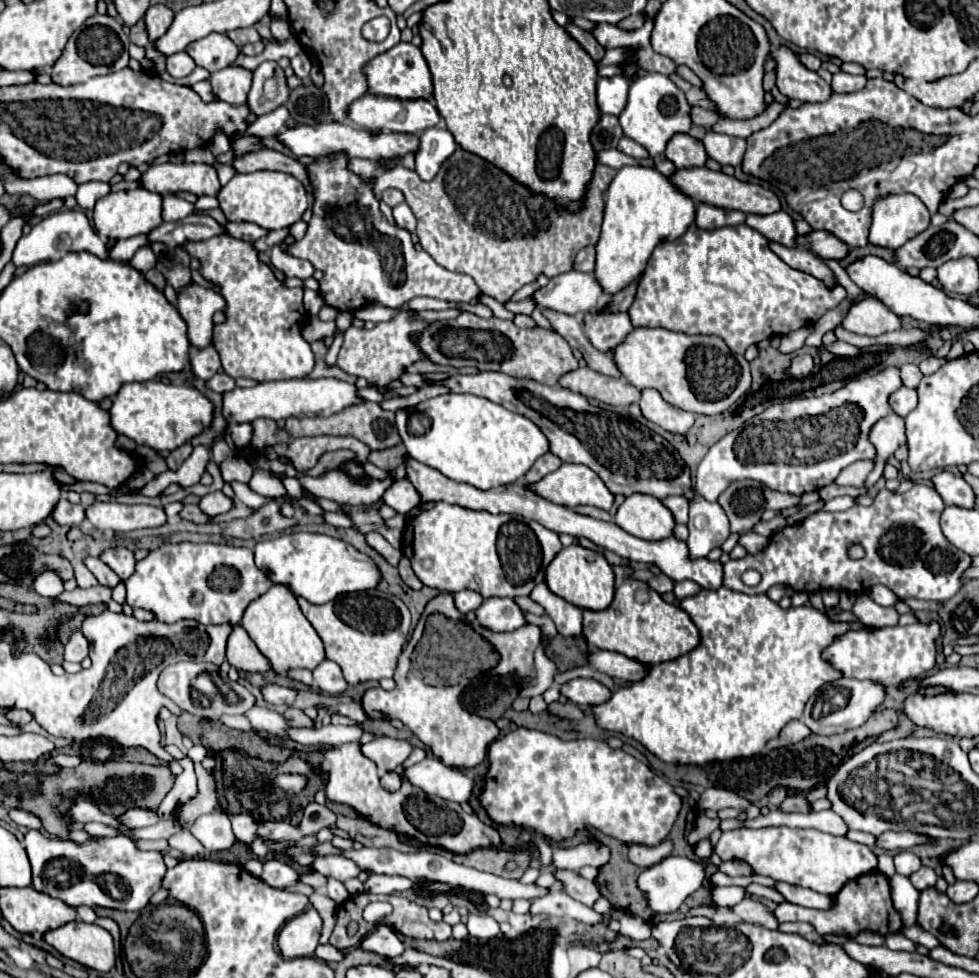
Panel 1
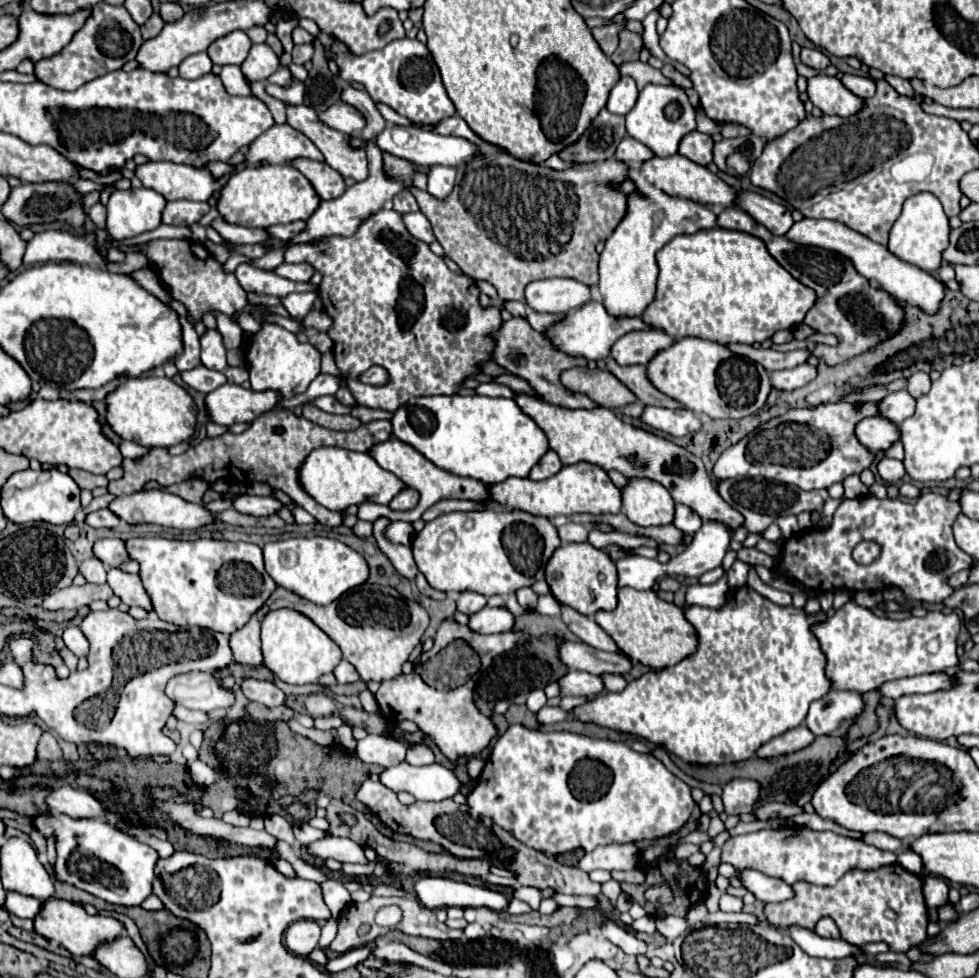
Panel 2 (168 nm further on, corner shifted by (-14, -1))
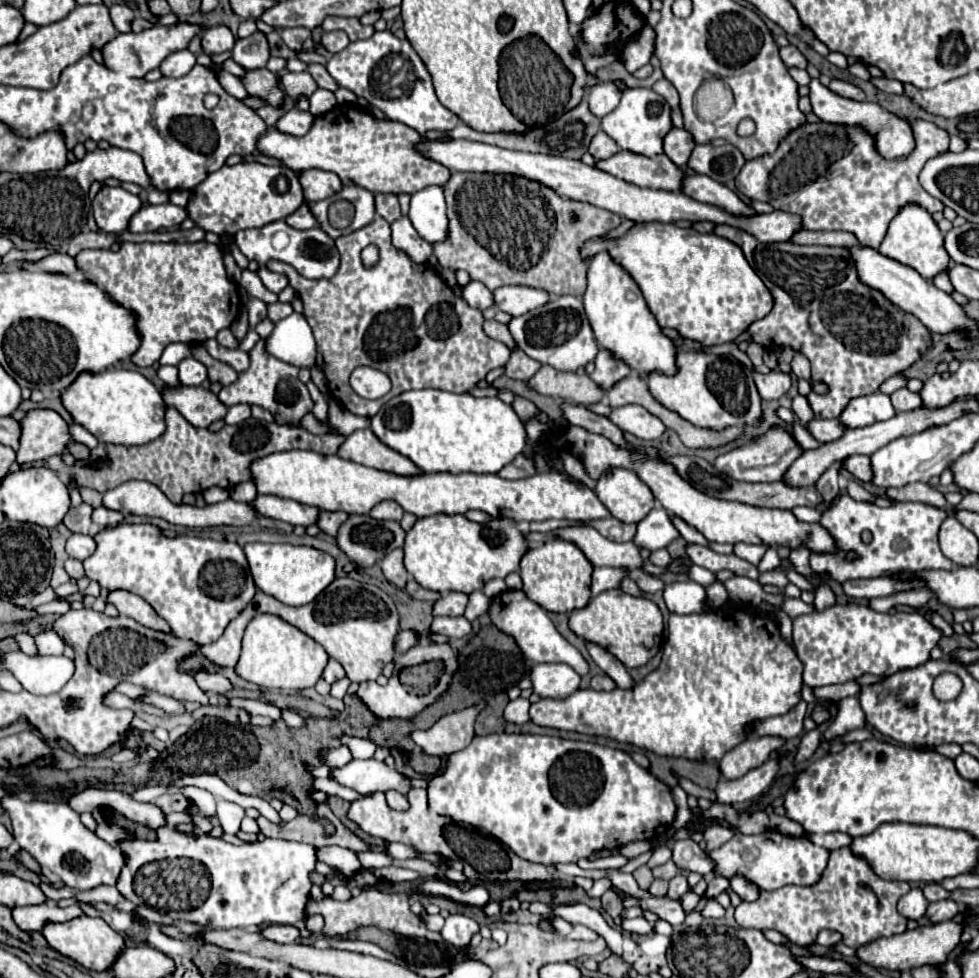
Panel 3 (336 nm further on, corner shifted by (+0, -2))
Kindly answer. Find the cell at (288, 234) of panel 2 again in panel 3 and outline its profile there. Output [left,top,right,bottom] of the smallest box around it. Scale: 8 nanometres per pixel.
[284,202,316,230]

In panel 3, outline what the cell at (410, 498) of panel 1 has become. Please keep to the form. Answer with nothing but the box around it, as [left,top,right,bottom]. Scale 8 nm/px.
[370,500,404,522]

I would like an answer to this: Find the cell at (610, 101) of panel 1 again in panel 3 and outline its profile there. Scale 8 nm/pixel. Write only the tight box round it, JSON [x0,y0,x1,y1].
[588,82,620,118]

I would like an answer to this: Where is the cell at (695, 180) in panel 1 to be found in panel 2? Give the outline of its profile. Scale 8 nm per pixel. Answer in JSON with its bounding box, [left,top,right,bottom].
[638,155,736,205]

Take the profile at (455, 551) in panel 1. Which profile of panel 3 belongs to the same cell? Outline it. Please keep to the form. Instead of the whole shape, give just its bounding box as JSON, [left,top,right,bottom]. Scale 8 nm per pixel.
[404,516,528,594]

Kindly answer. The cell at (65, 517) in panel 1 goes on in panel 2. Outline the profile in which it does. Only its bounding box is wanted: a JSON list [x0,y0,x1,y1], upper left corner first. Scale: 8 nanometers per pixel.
[86,509,120,529]

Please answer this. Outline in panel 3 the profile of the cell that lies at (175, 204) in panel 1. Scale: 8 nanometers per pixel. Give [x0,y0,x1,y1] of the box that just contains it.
[130,202,188,232]

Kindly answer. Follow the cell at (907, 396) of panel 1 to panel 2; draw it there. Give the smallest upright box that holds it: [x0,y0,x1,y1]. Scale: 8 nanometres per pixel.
[878,389,916,425]

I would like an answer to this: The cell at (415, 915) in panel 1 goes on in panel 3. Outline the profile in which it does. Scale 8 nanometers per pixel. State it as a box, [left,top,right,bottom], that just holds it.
[306,890,442,942]

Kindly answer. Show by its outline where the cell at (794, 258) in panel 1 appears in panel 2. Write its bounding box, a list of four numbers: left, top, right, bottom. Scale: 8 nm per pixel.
[718,207,904,365]

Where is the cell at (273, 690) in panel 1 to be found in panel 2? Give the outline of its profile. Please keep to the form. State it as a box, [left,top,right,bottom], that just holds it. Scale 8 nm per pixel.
[240,679,286,707]

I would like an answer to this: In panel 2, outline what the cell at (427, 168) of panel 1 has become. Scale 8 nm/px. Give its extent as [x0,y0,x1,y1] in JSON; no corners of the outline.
[428,167,456,201]

